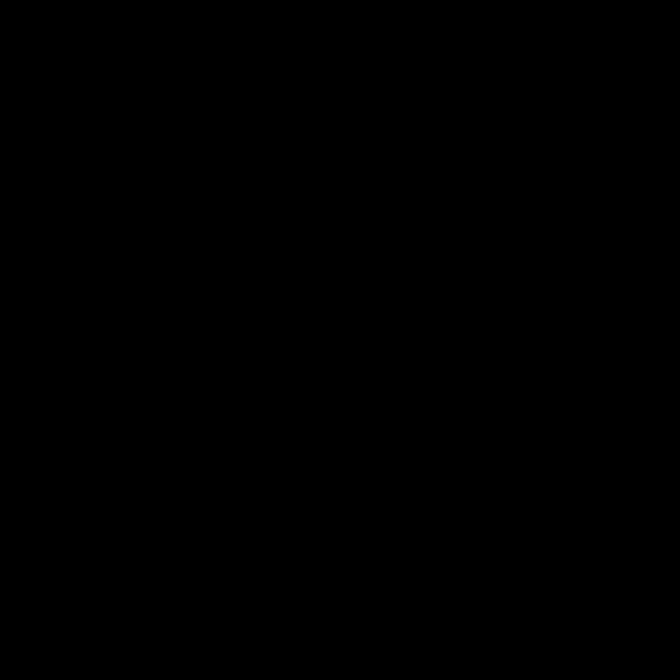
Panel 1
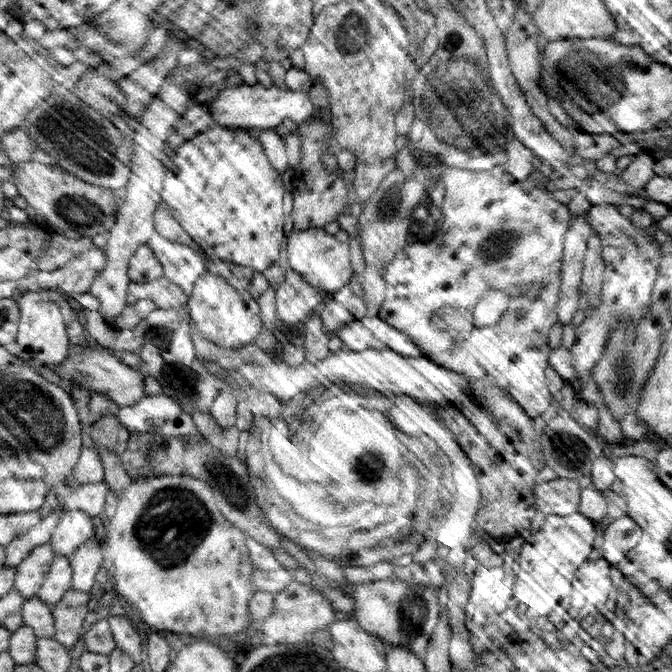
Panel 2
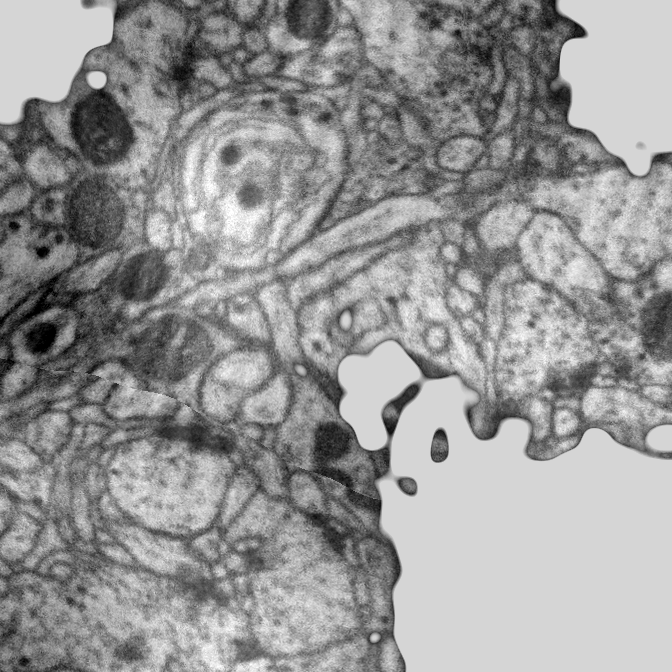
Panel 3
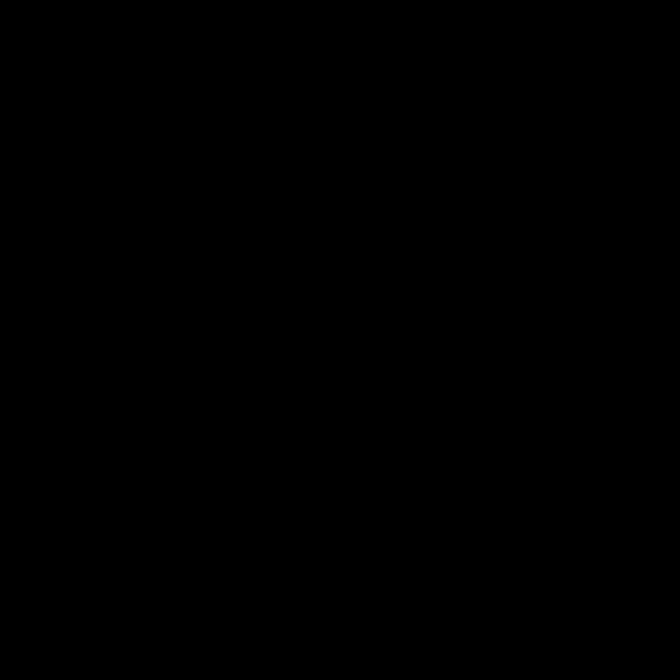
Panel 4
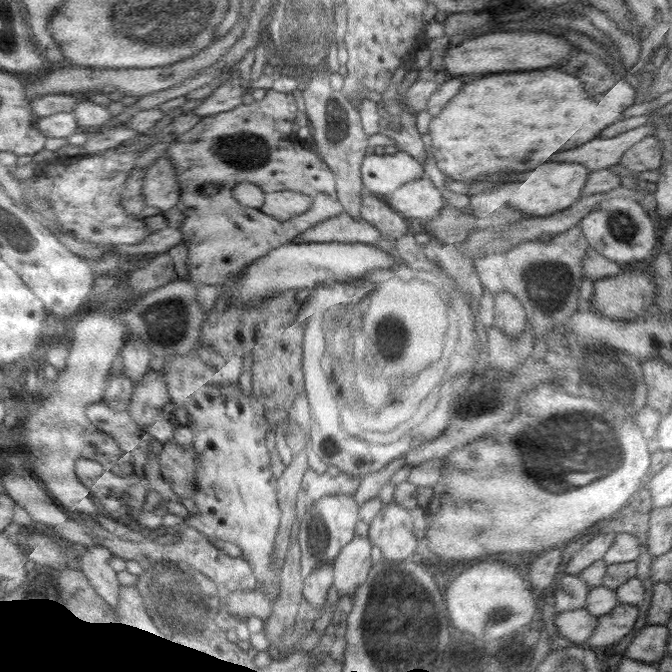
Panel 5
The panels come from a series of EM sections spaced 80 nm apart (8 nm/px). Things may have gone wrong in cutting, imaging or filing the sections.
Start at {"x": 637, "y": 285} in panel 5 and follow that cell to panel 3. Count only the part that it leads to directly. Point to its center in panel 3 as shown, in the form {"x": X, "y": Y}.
{"x": 91, "y": 274}

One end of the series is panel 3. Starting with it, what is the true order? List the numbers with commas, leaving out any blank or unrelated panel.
3, 5, 2

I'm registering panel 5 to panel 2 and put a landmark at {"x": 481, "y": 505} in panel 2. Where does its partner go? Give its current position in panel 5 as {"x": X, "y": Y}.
{"x": 299, "y": 375}

